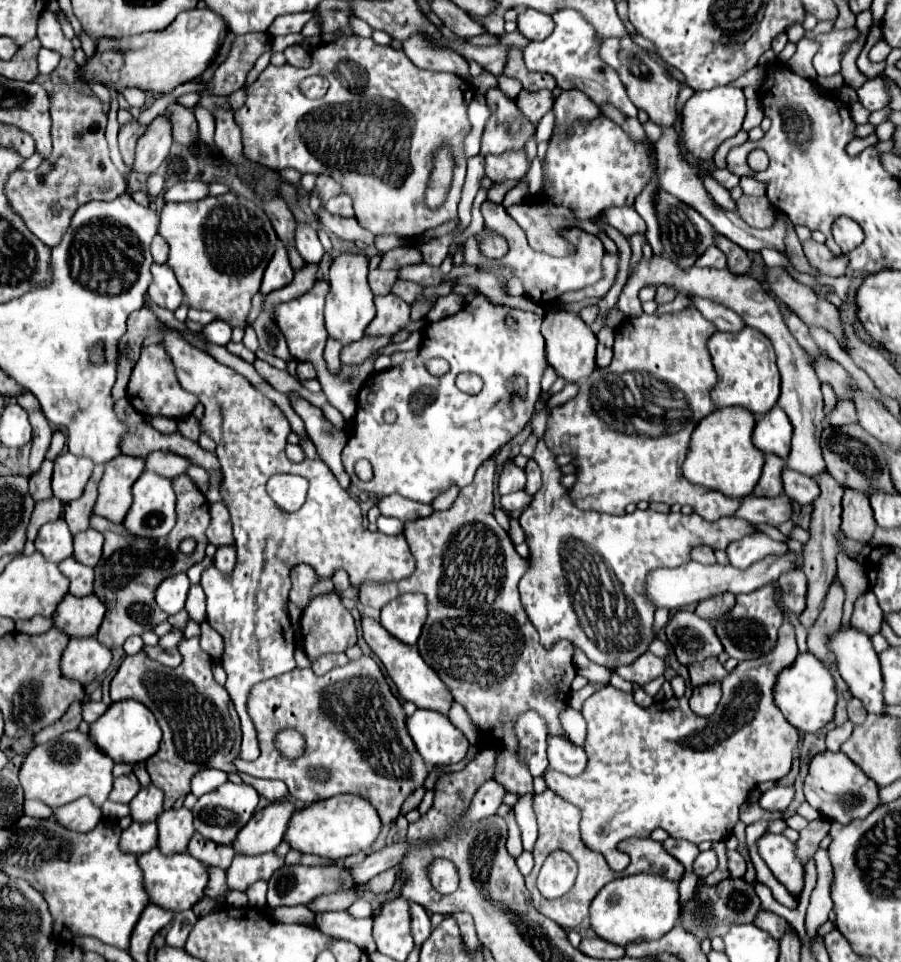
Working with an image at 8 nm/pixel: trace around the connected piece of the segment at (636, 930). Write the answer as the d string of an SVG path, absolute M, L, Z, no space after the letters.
M635 874L609 882L591 902L591 928L593 932L617 946L631 942L655 940L667 934L679 920L679 884L659 874Z

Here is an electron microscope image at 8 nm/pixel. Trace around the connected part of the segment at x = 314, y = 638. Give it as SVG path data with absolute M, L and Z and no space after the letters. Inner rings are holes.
M325 594L325 596L317 596L309 602L307 610L303 610L301 616L301 634L303 634L303 648L305 648L305 656L309 658L309 662L319 660L319 656L323 654L331 654L331 652L345 652L347 648L355 646L357 642L357 630L355 630L355 622L351 612L341 604L339 596L333 594Z

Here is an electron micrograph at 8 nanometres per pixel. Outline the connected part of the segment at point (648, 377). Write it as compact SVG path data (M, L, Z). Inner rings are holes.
M693 306L663 316L625 318L615 330L613 360L607 368L597 368L591 376L579 382L579 394L551 410L545 430L545 444L553 454L571 454L577 468L577 482L569 490L571 502L579 510L595 510L603 514L621 516L627 504L645 502L665 502L689 504L695 514L703 520L719 520L723 516L733 516L739 508L739 498L729 498L723 492L709 490L705 486L695 486L681 474L681 464L689 450L689 440L701 418L709 416L717 406L711 402L709 390L717 382L713 362L707 350L707 340L717 332L715 324L705 320L701 312Z

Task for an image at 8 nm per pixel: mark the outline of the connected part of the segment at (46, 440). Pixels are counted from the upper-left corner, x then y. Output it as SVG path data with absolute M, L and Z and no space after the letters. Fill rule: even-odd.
M31 412L29 420L33 426L33 448L31 448L31 456L29 456L29 468L31 468L31 474L37 474L45 460L45 454L49 450L53 430L51 430L45 414L41 414L41 412Z

